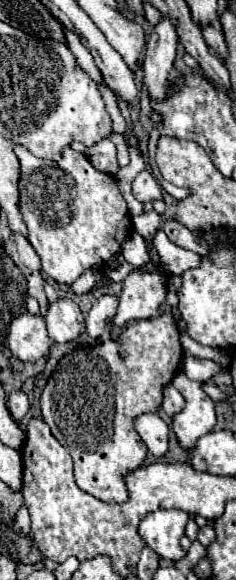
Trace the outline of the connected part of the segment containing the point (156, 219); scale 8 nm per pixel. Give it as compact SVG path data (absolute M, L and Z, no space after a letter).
M152 210L152 212L146 212L146 214L142 214L142 216L132 218L132 222L134 222L136 232L138 232L140 236L144 236L148 242L154 238L156 230L160 228L160 216L158 216L154 210Z

